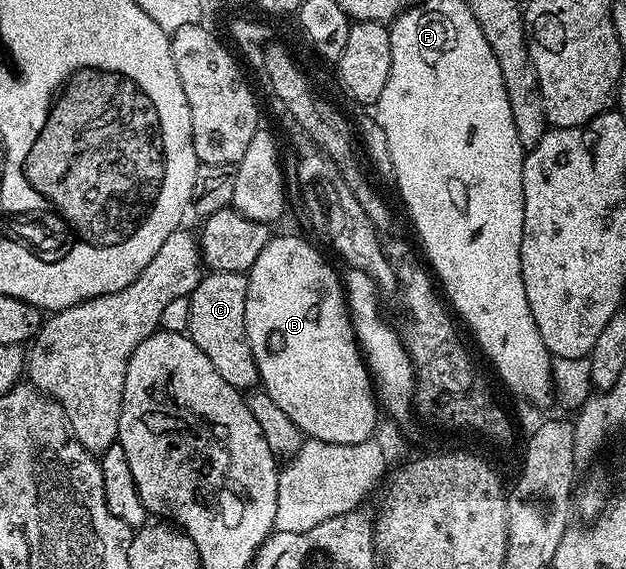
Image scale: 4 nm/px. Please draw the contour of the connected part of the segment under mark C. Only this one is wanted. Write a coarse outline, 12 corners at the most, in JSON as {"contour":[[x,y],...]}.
{"contour":[[210,271],[188,298],[191,341],[243,393],[259,386],[241,271]]}

